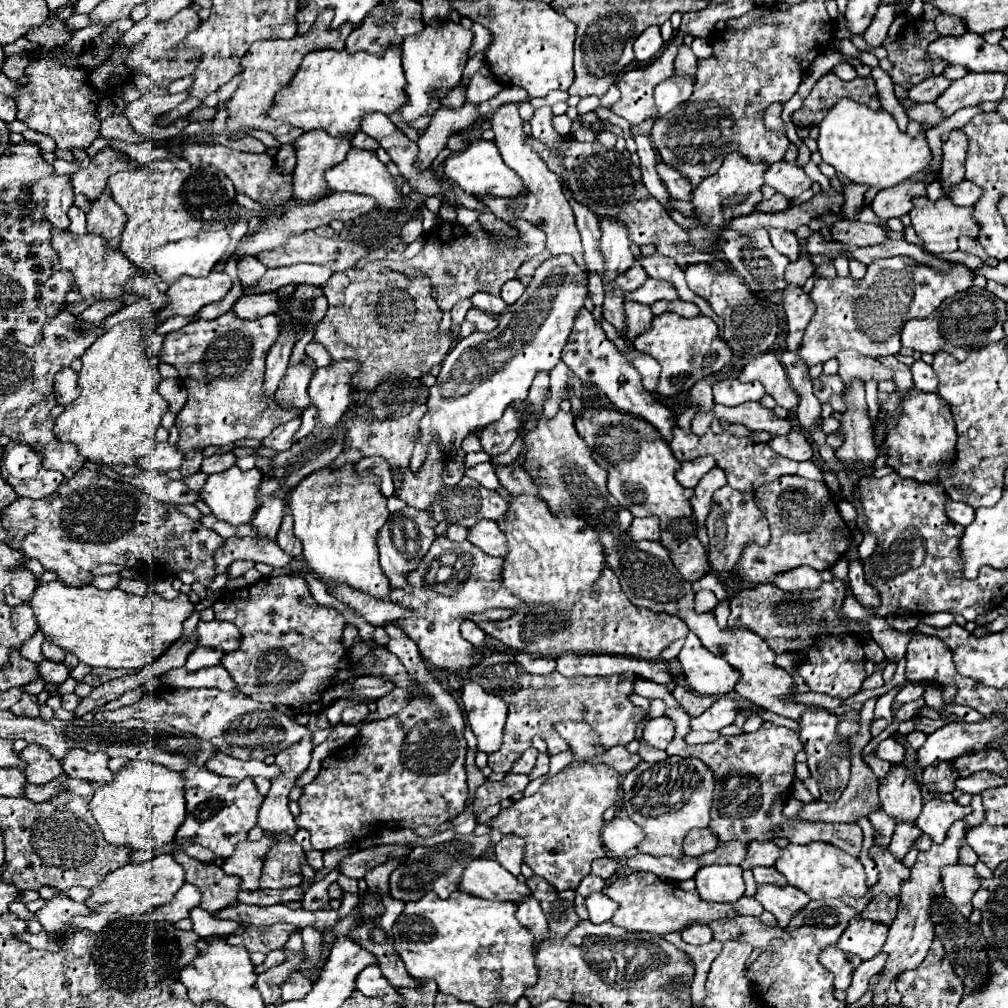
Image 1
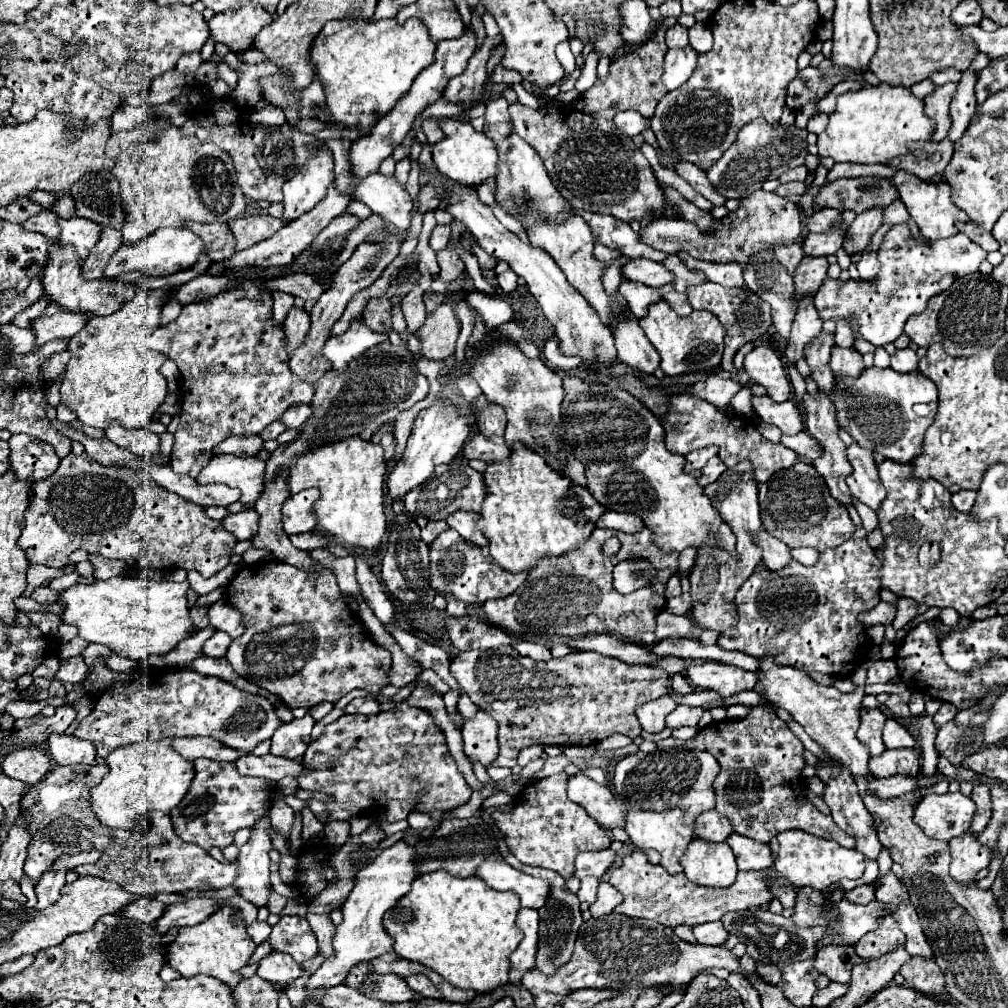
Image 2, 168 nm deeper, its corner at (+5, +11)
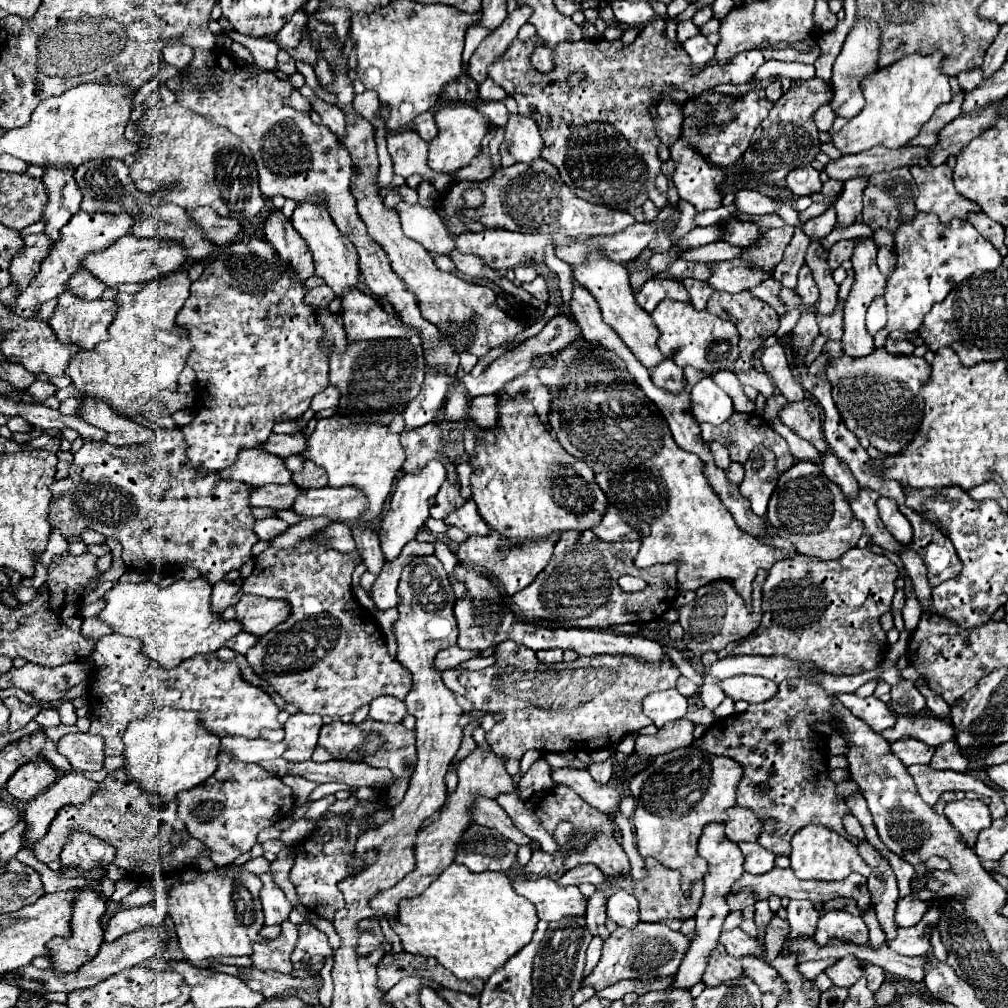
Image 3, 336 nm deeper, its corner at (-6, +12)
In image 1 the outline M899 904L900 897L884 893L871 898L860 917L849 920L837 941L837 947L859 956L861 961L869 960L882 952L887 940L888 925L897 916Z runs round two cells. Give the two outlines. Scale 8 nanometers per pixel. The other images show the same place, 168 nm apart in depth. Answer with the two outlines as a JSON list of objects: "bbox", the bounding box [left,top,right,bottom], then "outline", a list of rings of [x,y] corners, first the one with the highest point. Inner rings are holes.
[{"bbox":[860,893,900,925],"outline":[[[881,893],[868,901],[867,907],[863,909],[860,917],[866,920],[873,920],[873,922],[891,925],[894,917],[897,916],[899,904],[900,897]]]},{"bbox":[836,917,888,961],"outline":[[[855,917],[849,920],[836,945],[844,952],[859,956],[861,961],[869,960],[882,952],[888,930],[885,923]]]}]

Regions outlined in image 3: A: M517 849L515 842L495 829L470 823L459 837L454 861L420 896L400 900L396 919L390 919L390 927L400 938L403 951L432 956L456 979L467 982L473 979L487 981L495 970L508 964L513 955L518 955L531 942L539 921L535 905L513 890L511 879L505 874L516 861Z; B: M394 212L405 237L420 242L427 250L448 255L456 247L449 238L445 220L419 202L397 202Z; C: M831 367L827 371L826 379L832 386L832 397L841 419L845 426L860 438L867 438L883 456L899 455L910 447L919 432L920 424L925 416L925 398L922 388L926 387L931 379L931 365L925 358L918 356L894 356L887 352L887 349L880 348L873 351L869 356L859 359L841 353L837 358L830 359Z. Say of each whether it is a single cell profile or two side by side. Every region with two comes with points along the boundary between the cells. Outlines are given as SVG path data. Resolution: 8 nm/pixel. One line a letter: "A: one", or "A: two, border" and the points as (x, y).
A: two, border (453, 861), (464, 865), (471, 871), (495, 870), (504, 872)
B: one
C: one

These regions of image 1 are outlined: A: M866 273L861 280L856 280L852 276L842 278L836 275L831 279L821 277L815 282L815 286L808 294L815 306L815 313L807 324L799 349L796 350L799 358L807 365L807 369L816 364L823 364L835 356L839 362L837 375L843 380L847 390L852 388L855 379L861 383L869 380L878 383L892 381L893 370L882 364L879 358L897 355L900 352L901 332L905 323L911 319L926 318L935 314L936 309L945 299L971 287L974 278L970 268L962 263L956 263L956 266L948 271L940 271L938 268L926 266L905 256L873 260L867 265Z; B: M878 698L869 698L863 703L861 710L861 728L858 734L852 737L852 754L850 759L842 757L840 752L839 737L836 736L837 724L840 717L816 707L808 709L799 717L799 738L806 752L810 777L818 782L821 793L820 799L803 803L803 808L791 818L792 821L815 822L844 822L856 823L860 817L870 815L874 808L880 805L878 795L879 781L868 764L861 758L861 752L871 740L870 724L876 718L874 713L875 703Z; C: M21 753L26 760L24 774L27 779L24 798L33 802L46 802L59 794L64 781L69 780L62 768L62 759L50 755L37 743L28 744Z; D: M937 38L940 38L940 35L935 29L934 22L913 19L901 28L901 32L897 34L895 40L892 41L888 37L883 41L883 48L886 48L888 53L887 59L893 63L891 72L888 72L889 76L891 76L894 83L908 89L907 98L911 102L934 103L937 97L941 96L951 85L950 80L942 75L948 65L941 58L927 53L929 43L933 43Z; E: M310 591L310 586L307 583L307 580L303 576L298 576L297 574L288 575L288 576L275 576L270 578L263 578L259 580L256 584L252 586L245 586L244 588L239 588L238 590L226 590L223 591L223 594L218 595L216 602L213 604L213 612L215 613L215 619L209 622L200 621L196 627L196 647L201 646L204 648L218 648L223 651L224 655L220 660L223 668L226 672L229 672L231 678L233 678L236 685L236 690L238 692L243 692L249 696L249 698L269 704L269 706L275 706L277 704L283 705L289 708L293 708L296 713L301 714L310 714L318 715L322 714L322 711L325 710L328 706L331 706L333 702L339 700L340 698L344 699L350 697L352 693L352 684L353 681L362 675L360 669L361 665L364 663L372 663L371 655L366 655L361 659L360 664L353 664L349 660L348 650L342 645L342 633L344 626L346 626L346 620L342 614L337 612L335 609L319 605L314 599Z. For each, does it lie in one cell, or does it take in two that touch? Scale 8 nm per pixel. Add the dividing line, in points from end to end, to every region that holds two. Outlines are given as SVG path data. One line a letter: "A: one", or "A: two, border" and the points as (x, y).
A: two, border (835, 356), (841, 349), (852, 348), (864, 355), (878, 359)
B: two, border (850, 759), (849, 779), (841, 794), (832, 801), (820, 799)
C: two, border (63, 773), (55, 776), (47, 783), (28, 783)
D: two, border (941, 75), (931, 75), (907, 88)
E: two, border (214, 620), (230, 621), (239, 633), (238, 645), (231, 651), (224, 653)

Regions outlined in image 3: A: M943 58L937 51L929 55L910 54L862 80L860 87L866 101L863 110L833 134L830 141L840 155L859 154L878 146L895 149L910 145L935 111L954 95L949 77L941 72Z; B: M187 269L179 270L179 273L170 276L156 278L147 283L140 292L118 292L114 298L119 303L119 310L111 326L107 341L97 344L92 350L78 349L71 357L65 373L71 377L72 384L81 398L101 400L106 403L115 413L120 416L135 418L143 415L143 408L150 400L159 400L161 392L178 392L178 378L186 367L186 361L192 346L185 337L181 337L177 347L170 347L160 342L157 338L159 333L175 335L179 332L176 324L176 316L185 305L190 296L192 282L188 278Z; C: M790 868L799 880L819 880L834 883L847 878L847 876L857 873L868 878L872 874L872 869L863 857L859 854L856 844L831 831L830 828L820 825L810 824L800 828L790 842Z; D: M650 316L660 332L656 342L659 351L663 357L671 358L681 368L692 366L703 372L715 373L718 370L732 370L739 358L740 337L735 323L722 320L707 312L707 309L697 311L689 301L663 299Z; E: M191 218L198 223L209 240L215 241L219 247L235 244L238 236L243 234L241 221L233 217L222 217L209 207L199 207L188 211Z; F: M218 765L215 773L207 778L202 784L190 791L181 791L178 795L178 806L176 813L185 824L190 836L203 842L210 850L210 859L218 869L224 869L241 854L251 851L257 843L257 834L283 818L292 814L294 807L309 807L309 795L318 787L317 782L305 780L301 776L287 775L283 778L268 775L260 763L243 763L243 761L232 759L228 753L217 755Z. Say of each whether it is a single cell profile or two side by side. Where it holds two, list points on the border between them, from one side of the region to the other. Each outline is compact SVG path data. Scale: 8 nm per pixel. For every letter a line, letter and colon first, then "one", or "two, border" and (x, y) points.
A: one
B: one
C: one
D: one
E: one
F: two, border (281, 778), (291, 789), (295, 806)

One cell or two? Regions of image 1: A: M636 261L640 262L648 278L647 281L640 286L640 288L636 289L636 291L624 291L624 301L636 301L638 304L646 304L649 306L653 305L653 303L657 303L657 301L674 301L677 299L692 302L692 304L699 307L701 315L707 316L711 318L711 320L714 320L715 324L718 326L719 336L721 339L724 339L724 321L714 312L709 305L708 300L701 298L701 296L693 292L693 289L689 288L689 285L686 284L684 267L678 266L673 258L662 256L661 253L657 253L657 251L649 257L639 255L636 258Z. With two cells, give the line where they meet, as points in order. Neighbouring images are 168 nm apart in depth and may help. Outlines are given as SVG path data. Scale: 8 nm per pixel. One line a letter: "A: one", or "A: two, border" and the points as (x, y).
A: two, border (648, 277), (669, 281), (676, 291), (678, 298)

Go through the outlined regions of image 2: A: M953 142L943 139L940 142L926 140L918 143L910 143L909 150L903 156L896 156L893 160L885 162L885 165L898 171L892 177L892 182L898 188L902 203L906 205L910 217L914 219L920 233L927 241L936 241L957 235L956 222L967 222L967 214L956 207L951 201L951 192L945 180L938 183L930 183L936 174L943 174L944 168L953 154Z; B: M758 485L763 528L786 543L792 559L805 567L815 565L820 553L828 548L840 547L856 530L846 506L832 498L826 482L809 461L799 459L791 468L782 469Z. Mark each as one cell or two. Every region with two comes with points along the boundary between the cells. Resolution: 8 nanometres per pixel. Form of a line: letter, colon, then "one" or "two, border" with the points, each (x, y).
A: two, border (898, 171), (901, 169), (907, 170), (921, 179), (927, 180)
B: two, border (790, 550), (797, 546), (809, 546), (819, 553)

